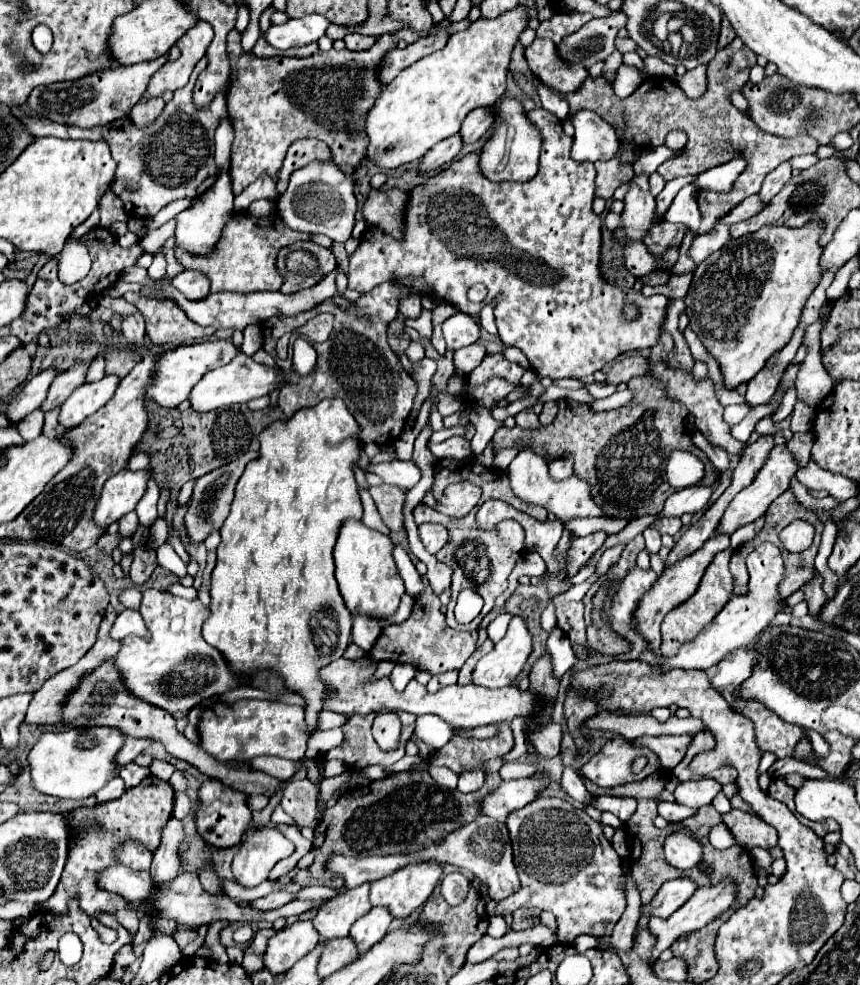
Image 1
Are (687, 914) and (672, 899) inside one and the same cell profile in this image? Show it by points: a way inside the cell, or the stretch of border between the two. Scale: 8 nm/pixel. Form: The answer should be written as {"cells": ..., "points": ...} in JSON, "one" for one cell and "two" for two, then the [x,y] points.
{"cells":"two","points":[[651,918],[659,917],[661,920],[668,920],[688,901],[697,891],[697,888]]}

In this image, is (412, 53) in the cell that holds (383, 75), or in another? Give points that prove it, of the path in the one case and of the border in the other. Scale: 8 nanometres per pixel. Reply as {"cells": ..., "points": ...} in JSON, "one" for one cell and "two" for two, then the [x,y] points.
{"cells":"one","points":[[396,60]]}

